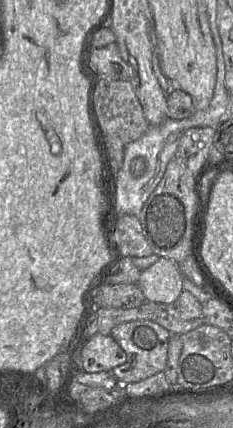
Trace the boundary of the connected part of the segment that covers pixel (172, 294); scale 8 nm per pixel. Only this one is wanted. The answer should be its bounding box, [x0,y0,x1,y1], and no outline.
[137,257,183,304]

